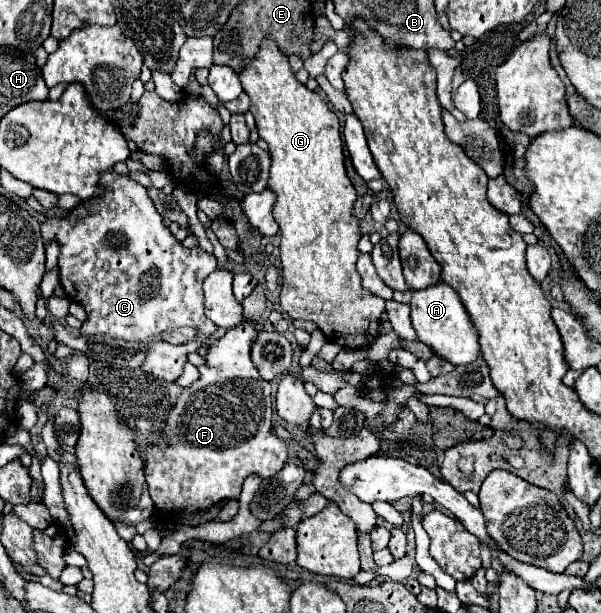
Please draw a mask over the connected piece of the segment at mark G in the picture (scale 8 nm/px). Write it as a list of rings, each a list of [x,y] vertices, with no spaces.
[[[264,39],[258,53],[244,63],[238,75],[244,91],[250,97],[250,113],[256,119],[258,135],[268,143],[272,155],[268,189],[276,193],[272,215],[278,221],[282,235],[280,307],[288,313],[290,319],[314,321],[328,341],[344,349],[360,349],[378,337],[378,321],[384,313],[386,301],[366,291],[356,271],[356,247],[360,241],[358,221],[352,217],[356,189],[352,187],[344,169],[344,149],[338,117],[328,109],[326,101],[316,91],[310,91],[294,77],[288,65],[288,57],[280,53],[278,45],[272,39]]]

